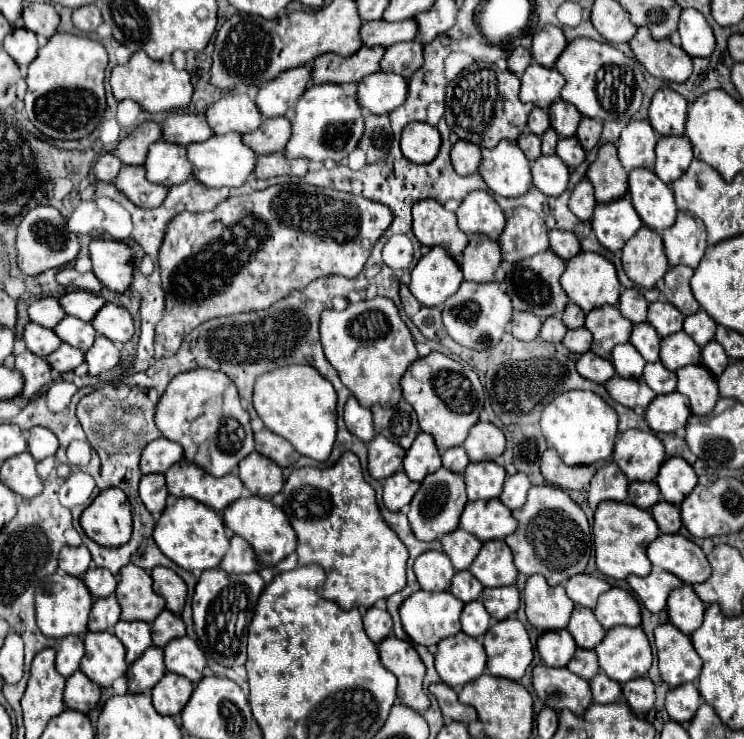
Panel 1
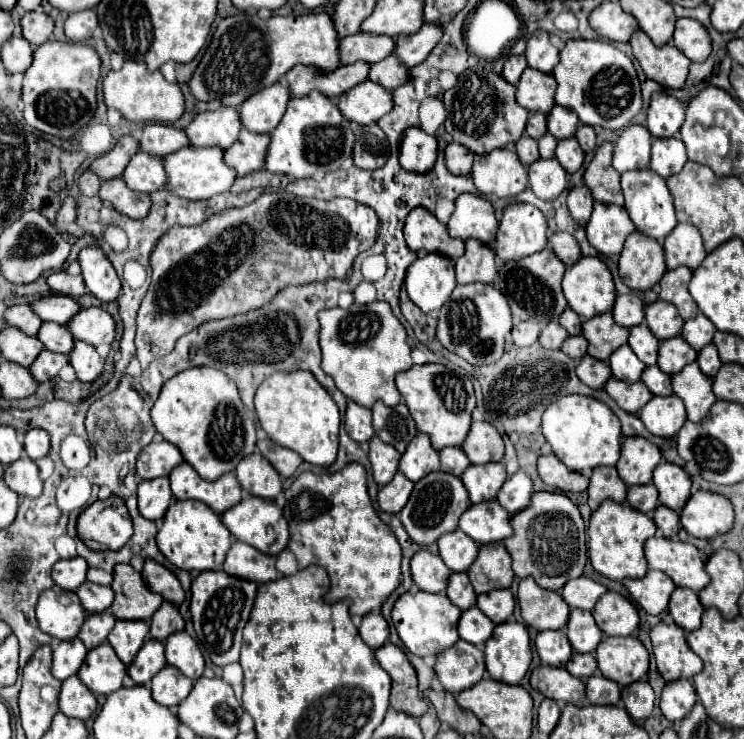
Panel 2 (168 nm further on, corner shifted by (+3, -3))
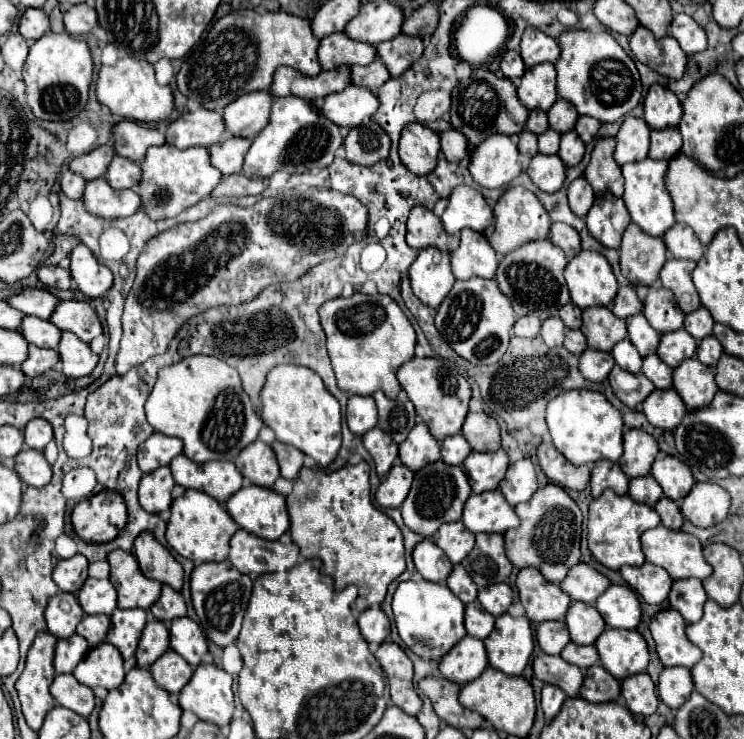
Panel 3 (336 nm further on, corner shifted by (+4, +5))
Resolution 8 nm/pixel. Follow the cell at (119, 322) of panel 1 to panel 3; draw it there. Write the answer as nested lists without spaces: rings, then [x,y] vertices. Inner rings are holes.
[[[60,301],[54,309],[50,323],[54,323],[60,331],[70,331],[78,335],[84,343],[90,343],[94,337],[102,335],[102,323],[96,311],[82,301]]]

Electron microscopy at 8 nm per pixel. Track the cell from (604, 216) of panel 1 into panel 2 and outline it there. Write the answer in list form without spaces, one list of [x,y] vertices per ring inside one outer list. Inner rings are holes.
[[[595,203],[593,215],[585,227],[589,243],[603,255],[619,255],[629,233],[635,231],[629,213],[619,205]]]

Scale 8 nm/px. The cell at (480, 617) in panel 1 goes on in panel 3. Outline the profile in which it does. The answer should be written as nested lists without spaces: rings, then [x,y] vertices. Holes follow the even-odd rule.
[[[478,601],[466,605],[464,623],[466,623],[468,635],[472,635],[476,639],[486,639],[494,629],[494,617],[488,611],[484,611]]]

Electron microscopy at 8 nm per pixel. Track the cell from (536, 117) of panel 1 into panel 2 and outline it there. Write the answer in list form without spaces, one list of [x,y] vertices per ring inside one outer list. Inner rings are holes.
[[[531,113],[527,119],[527,135],[533,139],[539,139],[543,133],[547,133],[547,121],[545,113]]]

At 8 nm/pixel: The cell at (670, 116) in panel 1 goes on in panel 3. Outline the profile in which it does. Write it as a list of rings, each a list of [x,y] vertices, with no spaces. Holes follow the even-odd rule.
[[[652,85],[644,99],[644,121],[652,129],[676,127],[682,119],[680,99],[662,85]]]

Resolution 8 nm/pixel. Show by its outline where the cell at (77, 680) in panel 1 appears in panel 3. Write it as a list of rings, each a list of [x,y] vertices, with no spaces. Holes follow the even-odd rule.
[[[56,675],[50,685],[50,693],[58,705],[88,717],[94,709],[94,693],[90,687],[84,687],[76,681],[74,675]]]

